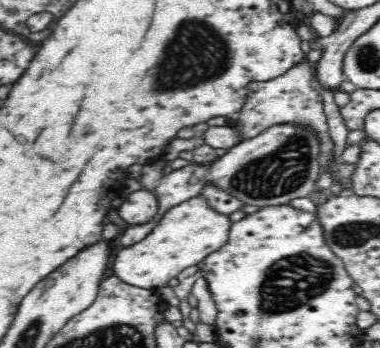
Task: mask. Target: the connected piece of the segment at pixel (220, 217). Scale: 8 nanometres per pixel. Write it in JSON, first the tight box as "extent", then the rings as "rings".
{"extent":[113,195,233,289],"rings":[[[202,195],[191,198],[178,206],[169,208],[161,216],[161,219],[157,220],[153,230],[141,242],[117,252],[113,262],[114,276],[117,276],[122,282],[144,289],[159,289],[168,286],[169,280],[176,278],[183,270],[187,270],[191,266],[197,266],[200,262],[203,262],[208,254],[225,246],[232,224],[233,222],[229,219],[229,216],[213,210],[213,207]]]}

